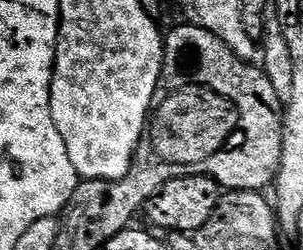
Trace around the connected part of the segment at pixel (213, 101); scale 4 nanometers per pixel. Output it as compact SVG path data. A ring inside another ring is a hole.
M183 23L169 31L163 38L163 55L160 81L157 82L156 93L153 94L152 105L146 114L145 127L142 130L140 141L134 151L132 165L129 167L128 173L114 182L109 182L110 187L114 187L114 191L110 191L110 195L114 195L114 199L110 199L110 203L114 203L114 207L110 207L110 203L106 203L106 215L110 215L110 219L118 219L118 215L126 215L126 218L133 222L137 216L137 212L145 206L149 200L161 186L168 181L179 179L184 176L208 176L214 179L219 188L226 191L261 191L267 190L278 176L280 157L283 155L283 119L284 101L277 96L276 89L272 86L272 81L268 80L266 72L261 66L253 62L240 59L232 53L228 45L224 41L220 41L214 33L209 33L206 29L191 23Z

